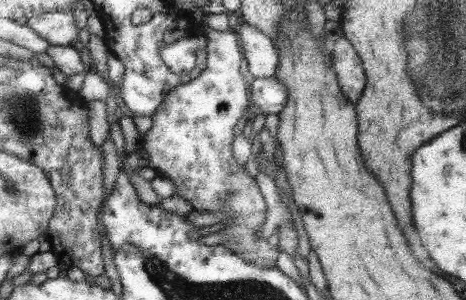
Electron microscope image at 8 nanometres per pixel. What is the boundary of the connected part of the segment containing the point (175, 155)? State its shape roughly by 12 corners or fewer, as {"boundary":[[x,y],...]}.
{"boundary":[[210,29],[207,67],[165,95],[143,136],[149,167],[220,244],[274,268],[268,213],[234,159],[248,107],[236,32]]}

